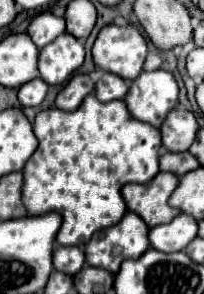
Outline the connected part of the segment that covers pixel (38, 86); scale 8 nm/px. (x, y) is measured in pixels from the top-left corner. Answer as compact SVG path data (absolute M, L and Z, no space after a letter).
M32 79L30 83L24 83L18 89L18 101L22 103L22 107L36 107L44 101L48 91L48 85L42 79Z

